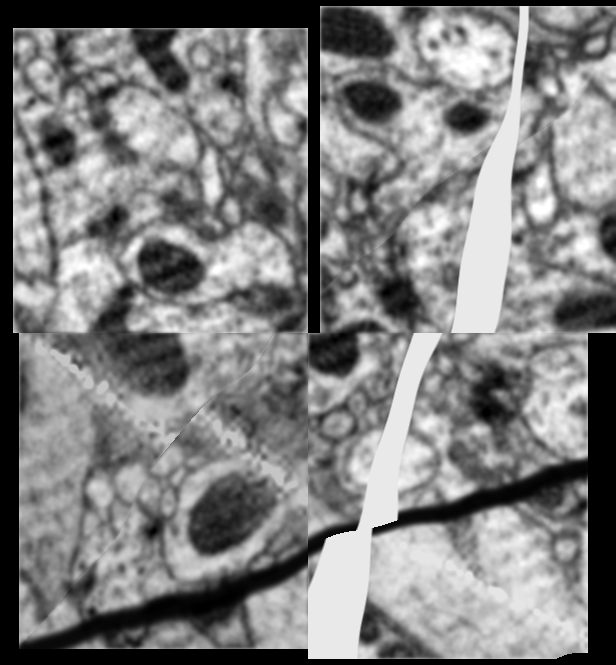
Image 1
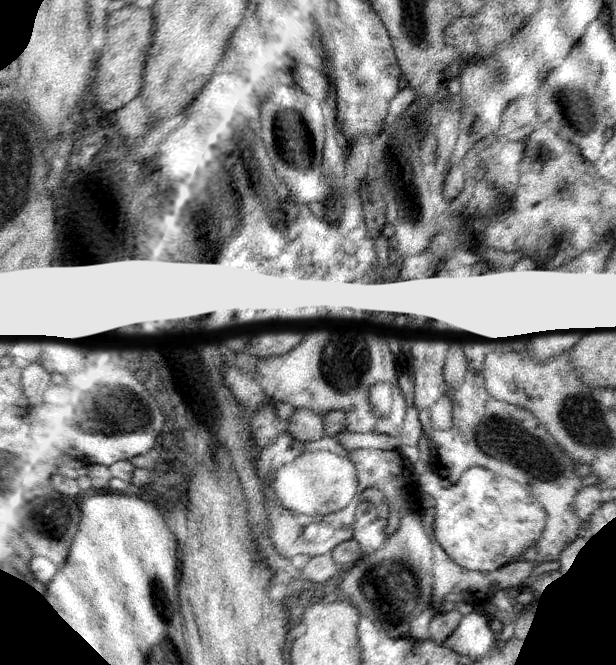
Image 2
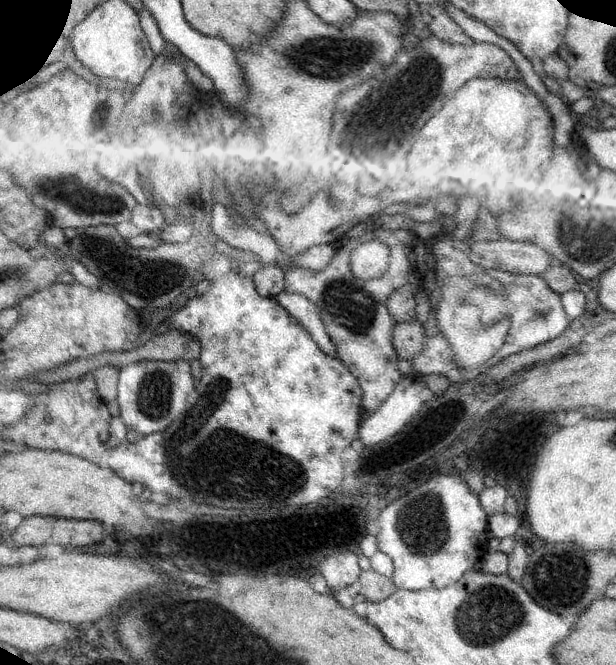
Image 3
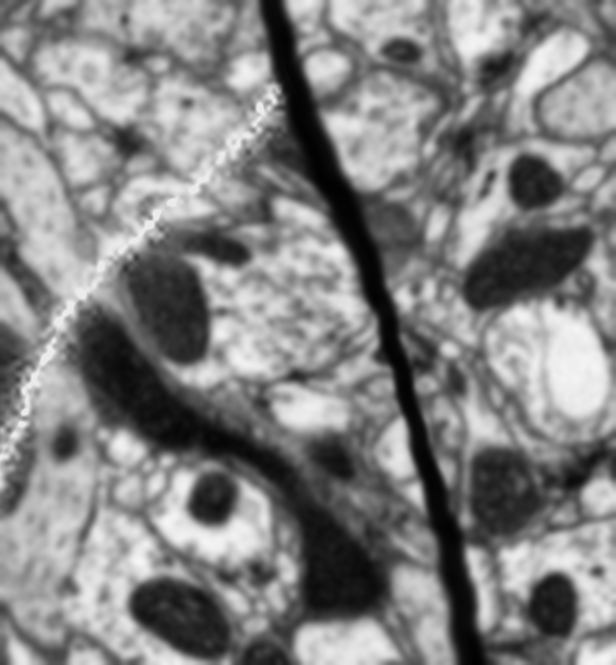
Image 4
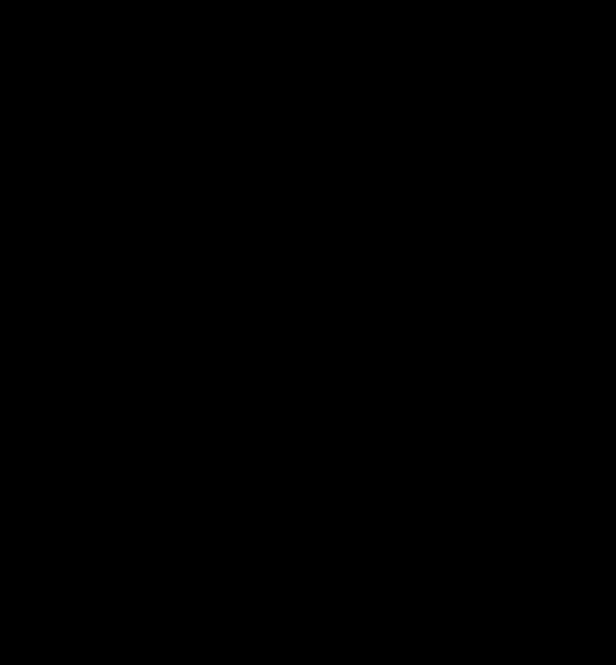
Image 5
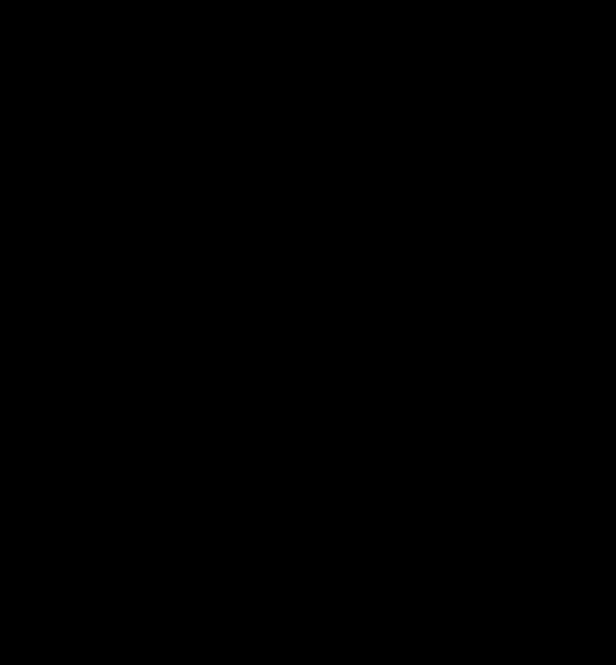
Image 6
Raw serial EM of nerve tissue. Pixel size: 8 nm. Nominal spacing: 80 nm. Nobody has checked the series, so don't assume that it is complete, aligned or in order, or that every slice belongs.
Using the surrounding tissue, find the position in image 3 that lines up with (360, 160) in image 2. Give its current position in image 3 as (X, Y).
(151, 316)

